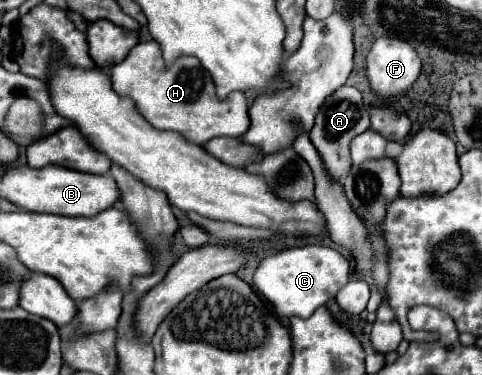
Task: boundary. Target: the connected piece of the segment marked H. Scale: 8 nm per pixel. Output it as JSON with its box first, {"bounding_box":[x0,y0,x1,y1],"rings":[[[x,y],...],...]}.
{"bounding_box":[111,40,249,144],"rings":[[[149,40],[149,42],[139,42],[135,48],[131,48],[131,52],[127,54],[127,58],[119,64],[115,64],[111,68],[111,84],[113,90],[119,96],[129,96],[137,108],[137,112],[153,126],[159,130],[175,130],[179,134],[183,134],[187,140],[193,140],[195,144],[205,144],[211,138],[217,136],[243,136],[249,128],[249,102],[247,96],[243,92],[231,92],[225,100],[219,100],[215,94],[215,84],[211,74],[191,56],[183,56],[181,60],[177,60],[173,66],[167,66],[161,58],[161,50],[159,44]]]}

